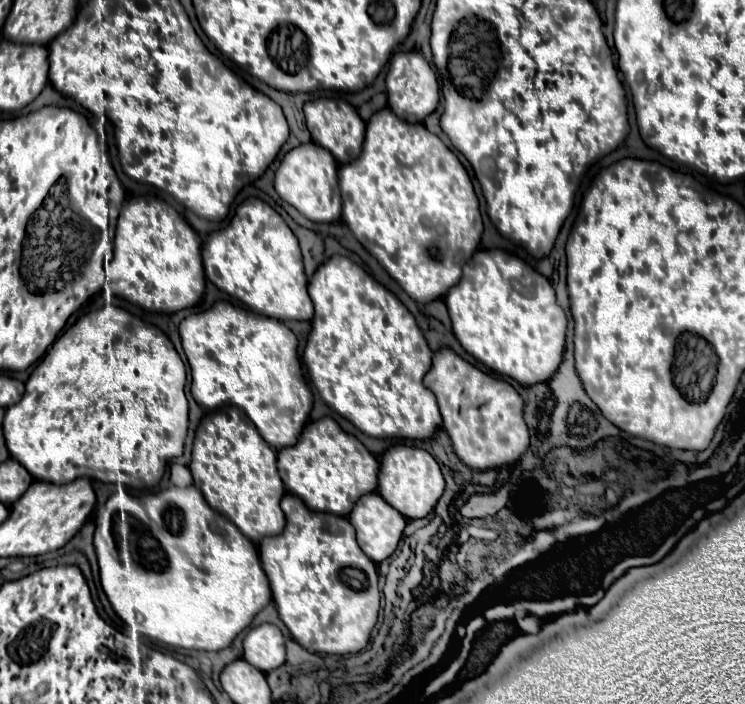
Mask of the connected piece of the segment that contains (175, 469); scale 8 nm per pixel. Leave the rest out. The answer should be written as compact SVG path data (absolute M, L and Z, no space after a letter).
M172 464L170 470L172 470L170 472L170 480L172 480L174 486L184 488L184 486L192 484L192 474L190 474L190 470L184 464Z

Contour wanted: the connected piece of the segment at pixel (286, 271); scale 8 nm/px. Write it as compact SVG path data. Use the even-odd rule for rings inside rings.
M262 200L242 204L222 232L212 232L202 250L210 282L236 296L252 312L276 320L312 320L314 306L306 292L306 274L296 236L280 214Z

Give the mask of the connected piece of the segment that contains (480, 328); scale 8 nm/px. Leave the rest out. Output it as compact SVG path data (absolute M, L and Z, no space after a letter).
M498 248L478 250L468 260L460 282L452 286L452 290L448 290L448 294L444 296L444 302L450 312L454 336L458 338L462 348L476 360L486 364L490 370L510 376L524 386L530 386L536 382L546 382L560 366L566 338L566 316L556 304L554 288L548 278L540 276L518 256L512 256Z

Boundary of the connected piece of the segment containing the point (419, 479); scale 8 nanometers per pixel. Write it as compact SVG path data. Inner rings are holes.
M398 444L380 456L378 494L406 518L422 518L432 512L444 492L444 476L438 462L424 448Z

